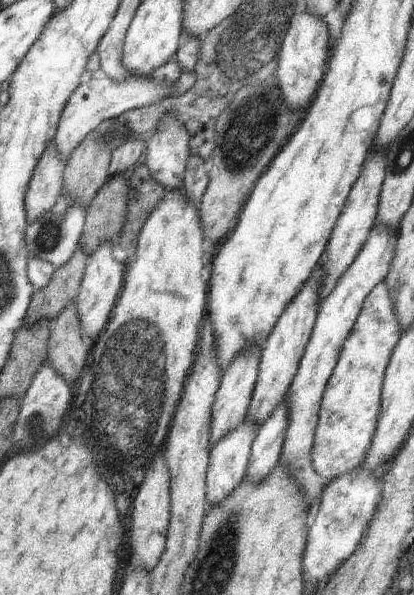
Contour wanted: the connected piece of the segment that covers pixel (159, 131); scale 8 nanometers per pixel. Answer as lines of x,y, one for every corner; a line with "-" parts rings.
164,115
158,125
154,135
150,137
150,141
146,142
146,153
143,158
143,166
148,166
150,175
154,177
154,181
158,181
162,187
168,191
170,189
180,190
183,186
183,177
188,165
190,157
189,135
186,129
182,127
182,123
174,117
174,115

